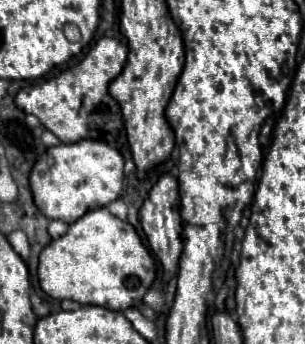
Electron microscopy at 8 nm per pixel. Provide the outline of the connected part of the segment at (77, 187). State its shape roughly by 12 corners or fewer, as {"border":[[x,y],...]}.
{"border":[[104,141],[48,147],[34,203],[74,223],[122,195],[124,159]]}

